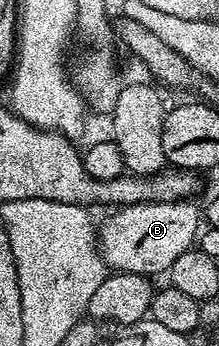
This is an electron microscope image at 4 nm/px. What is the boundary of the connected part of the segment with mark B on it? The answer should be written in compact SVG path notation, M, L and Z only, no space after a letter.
M191 199L181 201L144 201L138 205L124 205L116 208L112 217L107 217L97 229L97 244L108 270L121 273L141 273L144 275L166 274L177 263L180 255L185 255L196 244L195 236L201 225L201 209Z

